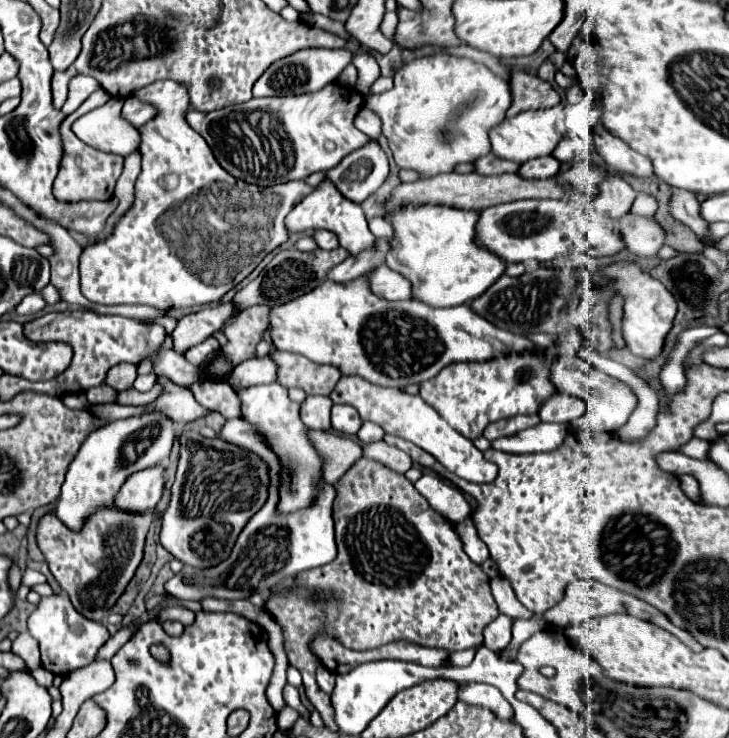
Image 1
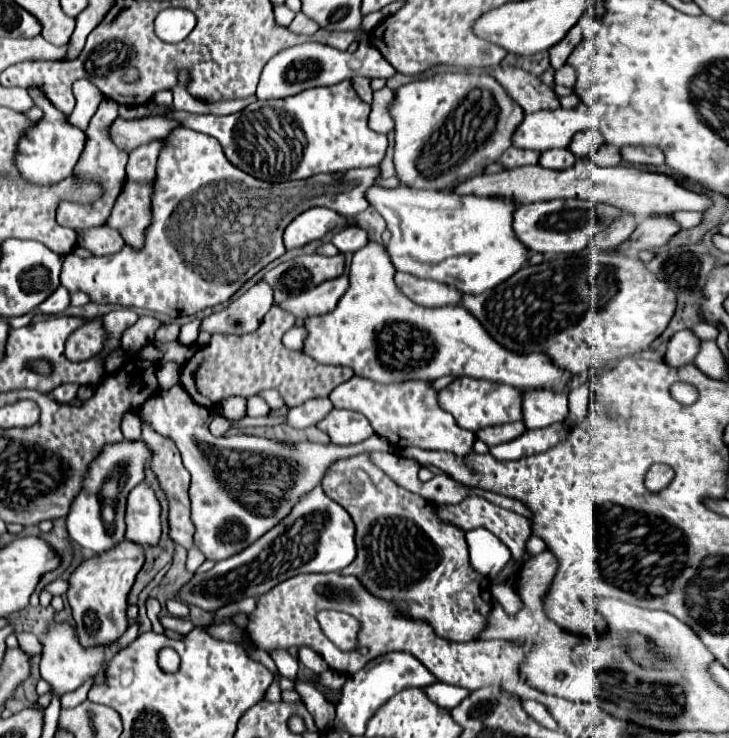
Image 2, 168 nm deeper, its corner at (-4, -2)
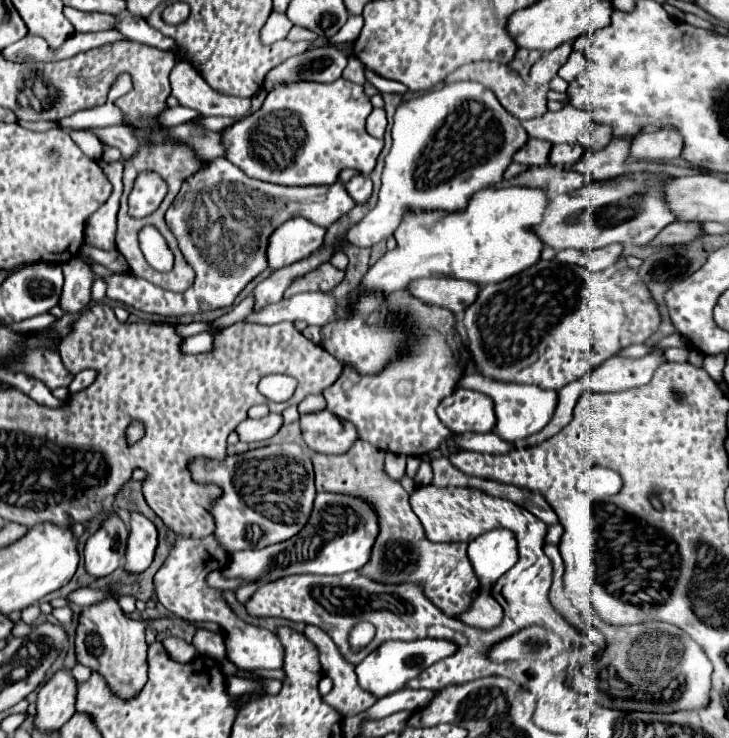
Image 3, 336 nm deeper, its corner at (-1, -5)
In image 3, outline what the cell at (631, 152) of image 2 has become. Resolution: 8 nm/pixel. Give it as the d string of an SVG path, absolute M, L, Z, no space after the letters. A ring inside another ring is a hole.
M664 128L652 134L640 134L640 138L634 138L630 156L648 158L648 160L672 160L680 156L682 148L684 144L682 144L680 132L672 128Z

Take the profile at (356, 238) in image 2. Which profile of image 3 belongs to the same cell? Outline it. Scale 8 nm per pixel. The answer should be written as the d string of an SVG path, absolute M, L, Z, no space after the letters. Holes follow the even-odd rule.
M452 82L442 86L442 90L432 90L402 102L394 114L392 140L394 144L386 156L378 202L356 226L348 230L348 240L360 248L370 248L380 240L388 240L402 222L404 214L410 210L464 210L472 194L502 182L504 170L512 162L512 154L524 146L528 134L520 120L508 114L488 88L478 82Z

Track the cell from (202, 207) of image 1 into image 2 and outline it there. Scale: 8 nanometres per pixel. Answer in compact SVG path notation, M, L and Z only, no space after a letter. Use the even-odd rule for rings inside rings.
M179 127L179 129L173 129L171 131L171 143L167 143L167 147L163 147L163 151L159 153L159 159L157 159L157 173L155 173L155 195L151 197L151 223L145 231L145 243L141 249L133 249L129 245L123 245L123 249L119 253L113 253L113 255L107 255L107 257L87 257L87 259L81 259L77 255L67 255L65 261L63 261L63 271L61 271L61 285L67 287L69 291L83 291L89 295L89 299L93 303L113 303L113 305L121 305L121 307L137 307L137 309L149 309L149 311L157 311L157 313L165 313L169 317L189 317L189 315L195 315L207 307L213 307L213 305L219 305L219 303L225 303L229 301L235 291L245 283L249 281L255 273L259 273L265 265L269 265L271 261L275 261L277 257L281 257L285 253L285 245L283 245L283 231L287 227L287 223L291 223L291 219L295 219L295 215L311 209L311 207L329 207L345 217L355 217L357 213L365 211L369 207L367 203L367 189L375 185L375 179L381 175L381 169L379 167L365 167L365 169L351 169L347 173L341 175L339 183L335 183L333 187L335 189L317 189L317 175L305 179L305 181L285 181L285 183L265 183L265 181L259 181L243 171L239 171L237 167L233 167L219 141L191 129L185 129L185 127Z

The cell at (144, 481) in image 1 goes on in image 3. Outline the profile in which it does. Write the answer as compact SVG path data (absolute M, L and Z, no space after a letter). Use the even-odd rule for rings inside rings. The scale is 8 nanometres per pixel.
M138 512L130 514L130 536L126 548L126 566L128 574L142 574L154 560L156 550L156 526Z

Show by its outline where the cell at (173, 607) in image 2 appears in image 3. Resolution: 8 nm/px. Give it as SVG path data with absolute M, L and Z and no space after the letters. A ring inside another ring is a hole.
M108 598L100 604L86 608L80 614L80 624L76 628L76 658L80 664L88 666L92 672L98 672L112 694L120 700L134 698L146 684L146 640L144 640L144 622L130 620L114 598Z

